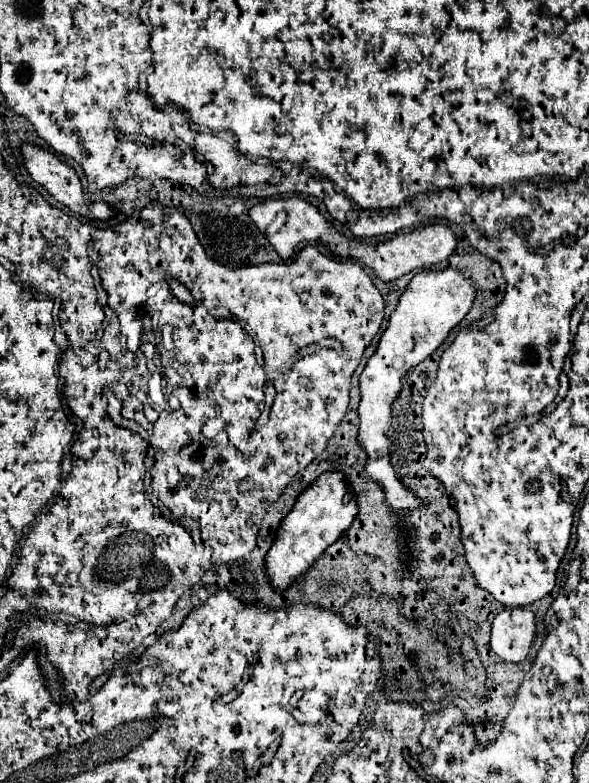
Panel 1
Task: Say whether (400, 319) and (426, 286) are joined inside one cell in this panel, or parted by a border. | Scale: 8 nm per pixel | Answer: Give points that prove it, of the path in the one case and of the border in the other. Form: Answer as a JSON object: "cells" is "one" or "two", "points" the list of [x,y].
{"cells":"one","points":[[419,305]]}

